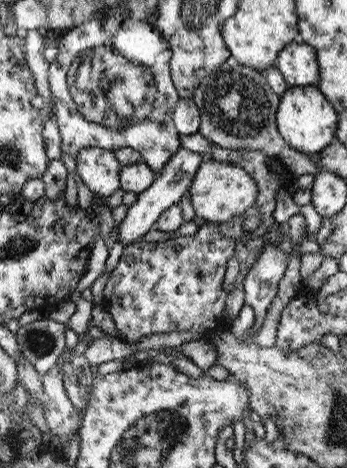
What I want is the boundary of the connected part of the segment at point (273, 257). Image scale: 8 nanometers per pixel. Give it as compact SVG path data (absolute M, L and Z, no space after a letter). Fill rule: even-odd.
M273 243L265 245L259 260L252 265L244 279L244 305L249 305L255 311L257 331L265 321L265 313L277 293L279 280L287 269L287 257L284 247L275 247Z

